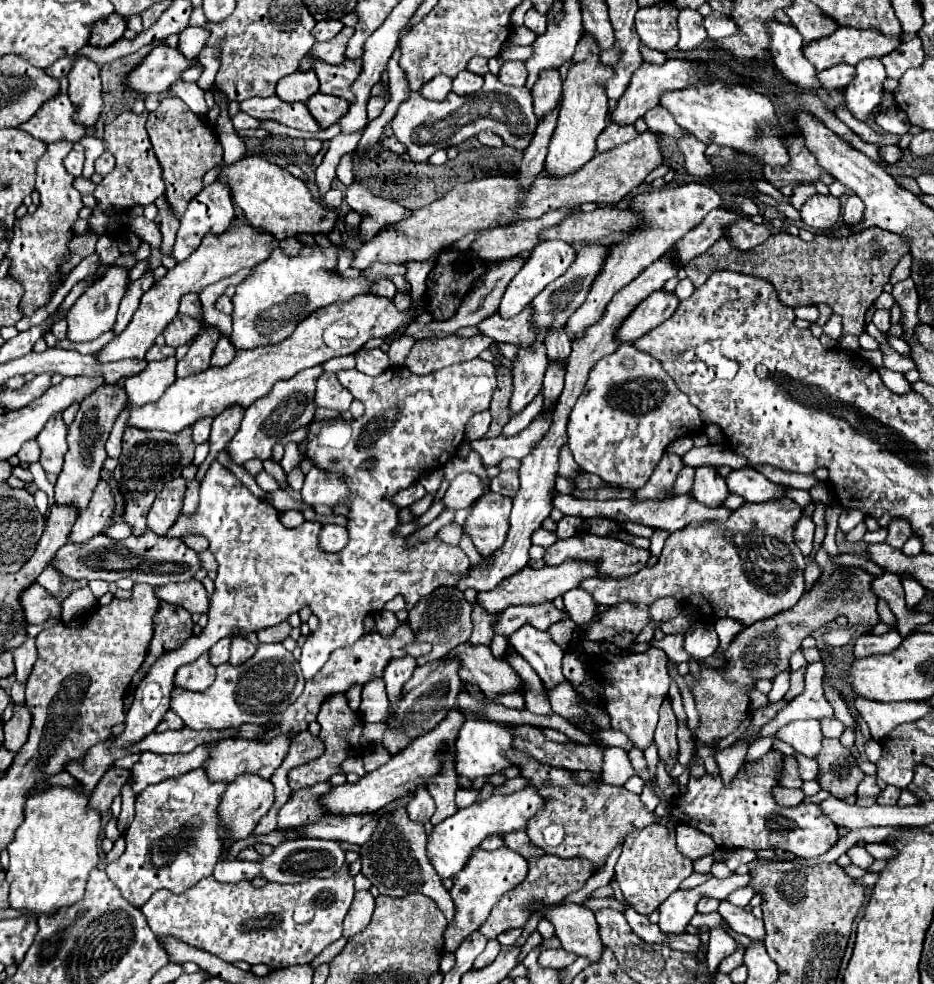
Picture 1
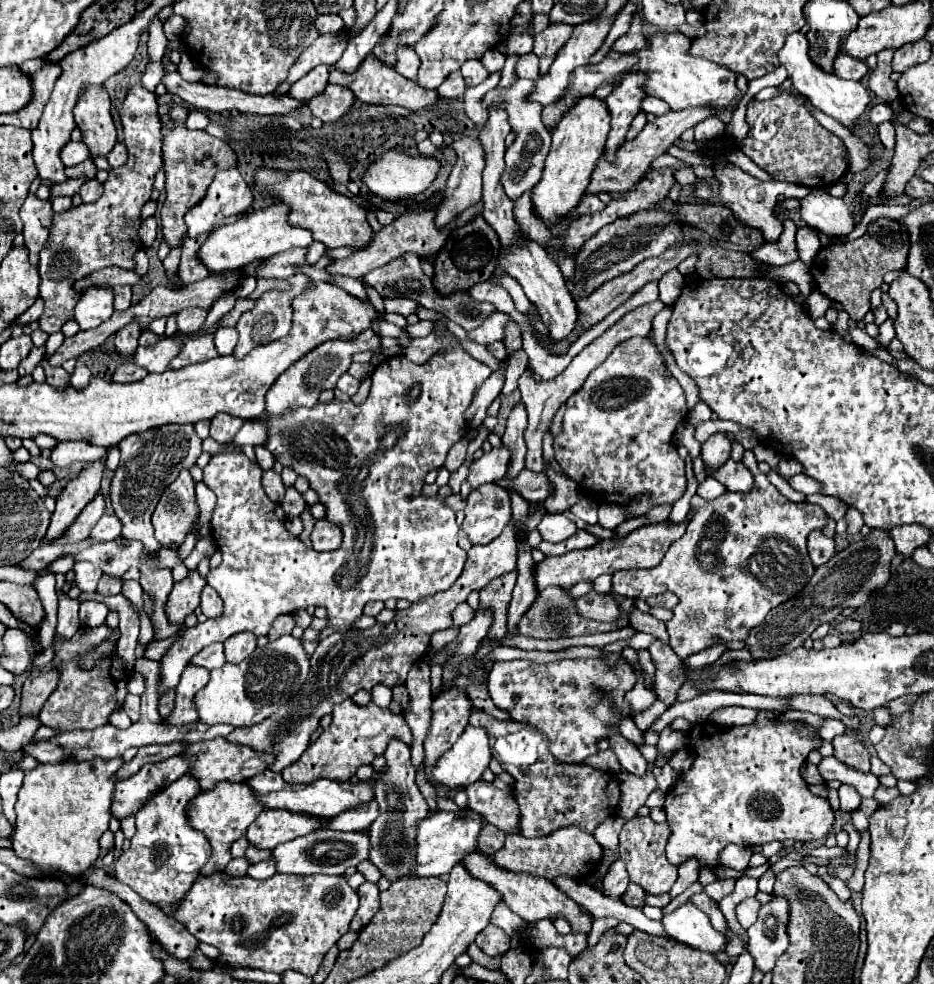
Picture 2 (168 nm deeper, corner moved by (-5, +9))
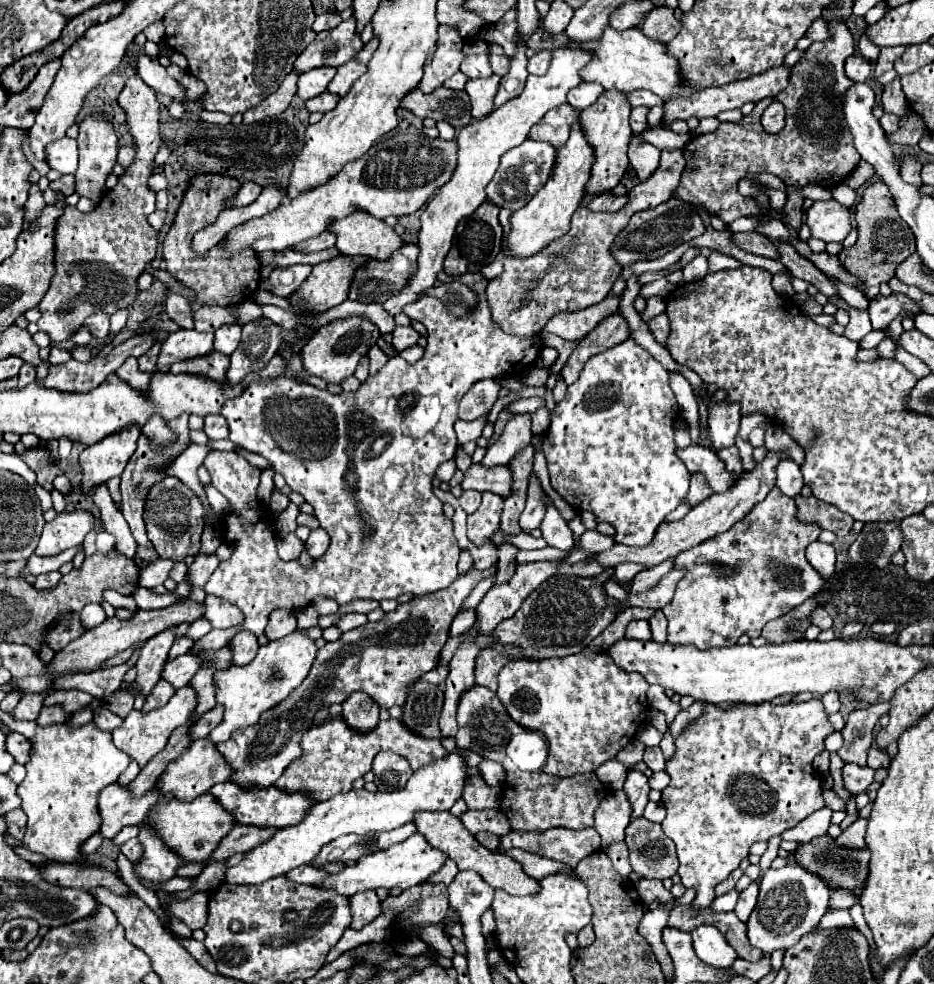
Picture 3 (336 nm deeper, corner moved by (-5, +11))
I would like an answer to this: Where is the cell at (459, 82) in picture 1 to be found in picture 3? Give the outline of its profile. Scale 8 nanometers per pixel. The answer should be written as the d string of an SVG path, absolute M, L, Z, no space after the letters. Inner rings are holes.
M466 55L466 57L464 57L464 61L462 61L460 71L462 71L468 79L476 79L476 77L490 77L490 75L492 75L488 55Z

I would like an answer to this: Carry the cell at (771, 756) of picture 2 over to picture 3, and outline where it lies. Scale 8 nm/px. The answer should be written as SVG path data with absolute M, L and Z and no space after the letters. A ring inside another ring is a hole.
M820 699L788 705L772 705L770 701L760 705L740 703L732 709L706 703L702 715L692 719L676 737L676 753L664 767L670 783L662 791L662 805L666 809L662 831L676 843L680 859L678 875L684 887L696 891L694 909L712 905L716 897L714 887L740 865L752 843L780 835L824 807L822 777L814 771L812 759L824 751L824 739L832 731Z

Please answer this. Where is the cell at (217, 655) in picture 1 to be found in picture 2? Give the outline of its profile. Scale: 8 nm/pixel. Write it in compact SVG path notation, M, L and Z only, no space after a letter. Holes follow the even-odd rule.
M212 643L208 647L204 647L204 651L200 651L194 659L192 659L194 665L202 665L206 669L216 669L216 667L222 667L226 663L224 659L224 645L222 643Z

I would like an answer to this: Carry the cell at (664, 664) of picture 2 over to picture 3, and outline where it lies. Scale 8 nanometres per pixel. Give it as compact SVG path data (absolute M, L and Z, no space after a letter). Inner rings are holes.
M656 611L656 613L648 619L648 623L650 623L650 629L652 629L652 639L658 641L658 643L664 643L664 641L666 641L666 625L668 625L664 613L662 613L662 611Z

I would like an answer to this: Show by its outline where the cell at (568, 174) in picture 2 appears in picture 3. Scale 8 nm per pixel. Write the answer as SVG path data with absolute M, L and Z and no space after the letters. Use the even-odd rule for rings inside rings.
M574 123L570 139L566 141L564 147L558 149L556 163L548 183L530 199L528 205L510 215L510 231L506 237L506 245L512 257L532 257L540 253L544 247L548 247L554 239L562 237L562 233L568 233L570 217L584 197L584 185L590 179L590 169L592 169L592 149L584 139L580 125Z

